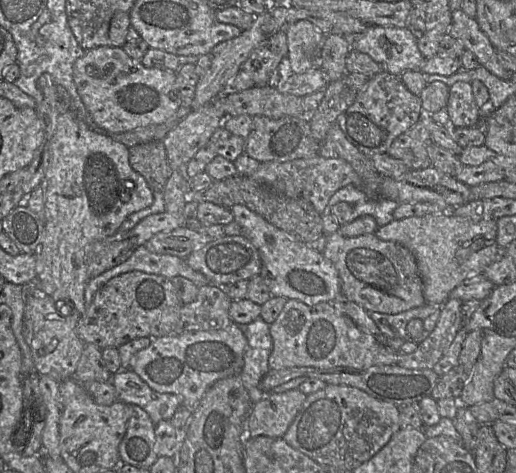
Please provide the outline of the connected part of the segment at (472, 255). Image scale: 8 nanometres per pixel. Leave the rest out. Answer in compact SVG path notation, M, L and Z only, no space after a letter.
M451 212L430 214L422 217L408 217L392 220L378 227L374 233L379 239L396 242L406 247L414 256L422 279L423 296L428 304L442 304L450 292L471 275L483 273L500 255L497 244L497 220L474 222Z

